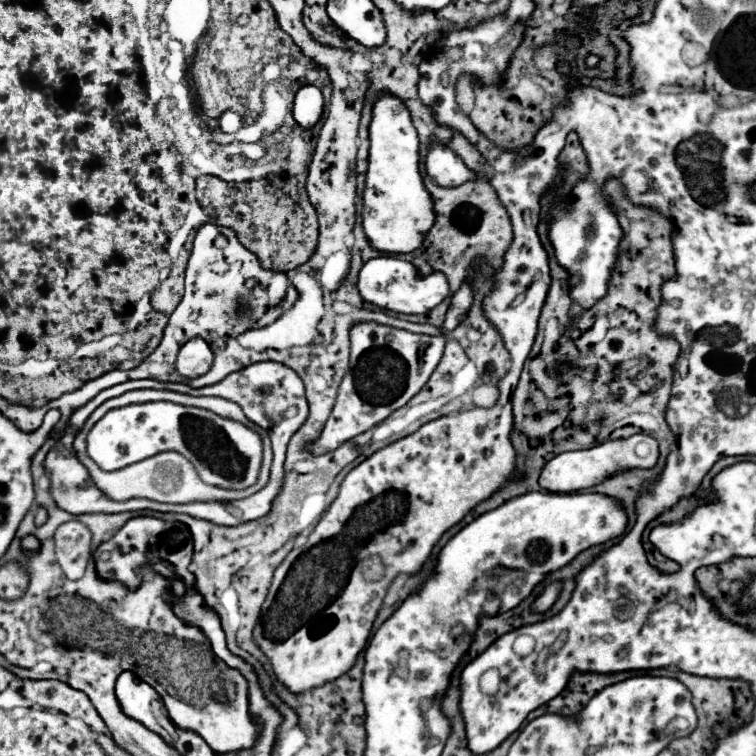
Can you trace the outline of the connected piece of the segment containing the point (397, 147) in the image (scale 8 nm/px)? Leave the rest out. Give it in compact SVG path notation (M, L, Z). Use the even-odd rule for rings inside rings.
M396 95L376 99L370 121L370 167L363 195L362 226L370 245L384 253L410 253L432 227L432 199L418 173L418 133Z

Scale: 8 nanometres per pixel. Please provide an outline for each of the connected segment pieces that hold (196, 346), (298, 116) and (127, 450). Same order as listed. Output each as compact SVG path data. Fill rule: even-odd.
M192 339L186 345L182 345L182 349L178 353L176 369L184 377L198 377L210 369L212 359L214 359L214 355L212 355L208 343L202 339Z
M304 85L296 91L294 119L302 129L312 129L324 111L324 99L316 85Z
M142 403L108 411L88 435L88 455L104 469L116 471L162 451L178 451L194 463L204 483L228 489L246 489L256 483L262 463L258 433L238 421L222 419L212 411L176 403Z

